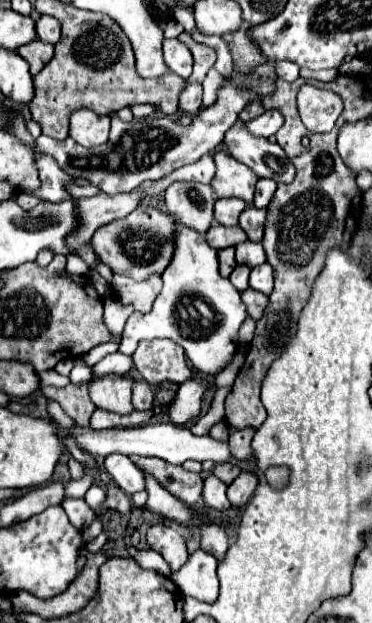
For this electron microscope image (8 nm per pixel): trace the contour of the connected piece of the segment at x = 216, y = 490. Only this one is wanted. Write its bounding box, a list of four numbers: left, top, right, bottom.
[204,474,232,512]

